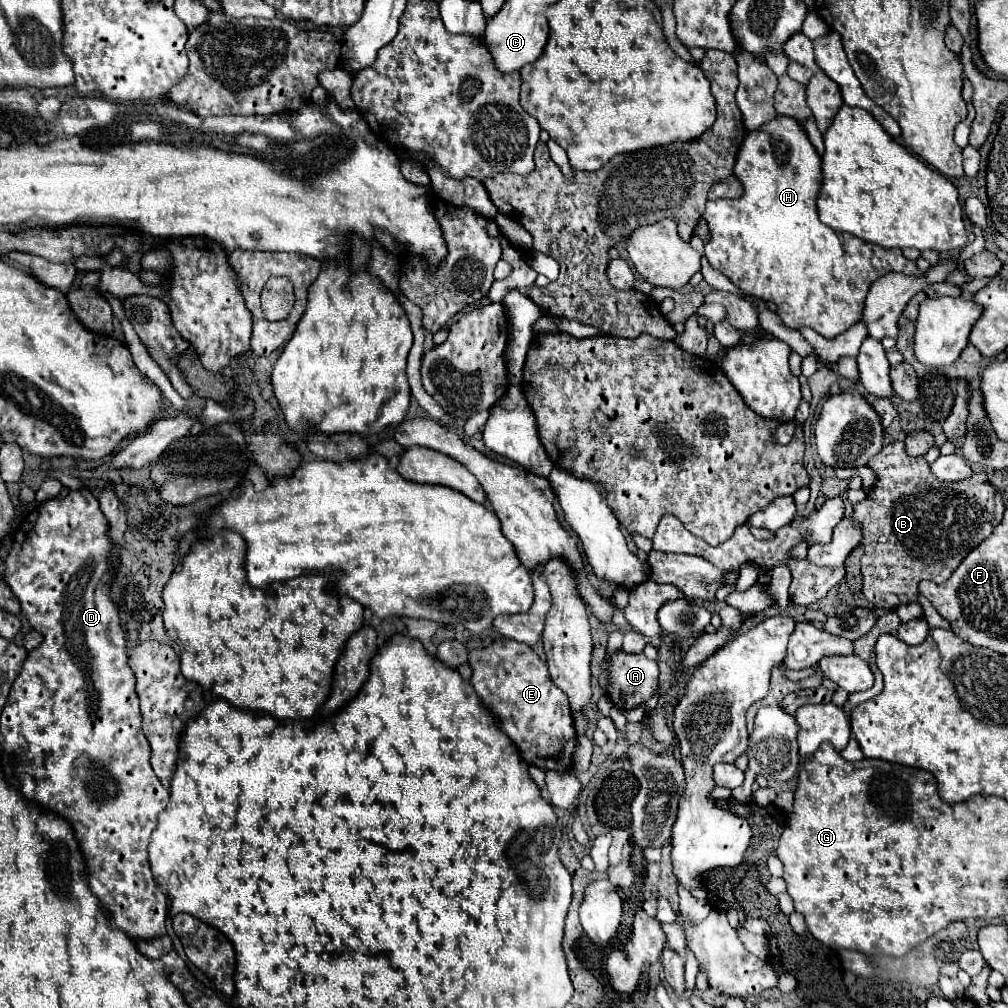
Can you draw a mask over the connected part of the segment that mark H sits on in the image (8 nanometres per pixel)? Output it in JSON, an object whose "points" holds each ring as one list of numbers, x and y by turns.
{"points":[[778,115,760,129,748,133,734,167,734,173,744,185,744,195,740,199,718,199,706,203,704,221,710,229,710,241,706,243,704,253,710,265,728,275,730,281,742,291,776,303,778,315,788,327,800,329,806,325,822,337,834,339,862,319,866,293,878,277,890,271,918,275,918,269,914,261,902,255,900,249,884,249,848,233,840,235,818,219,816,201,818,189,822,187,820,167,822,157,808,141,804,127,790,117]]}

